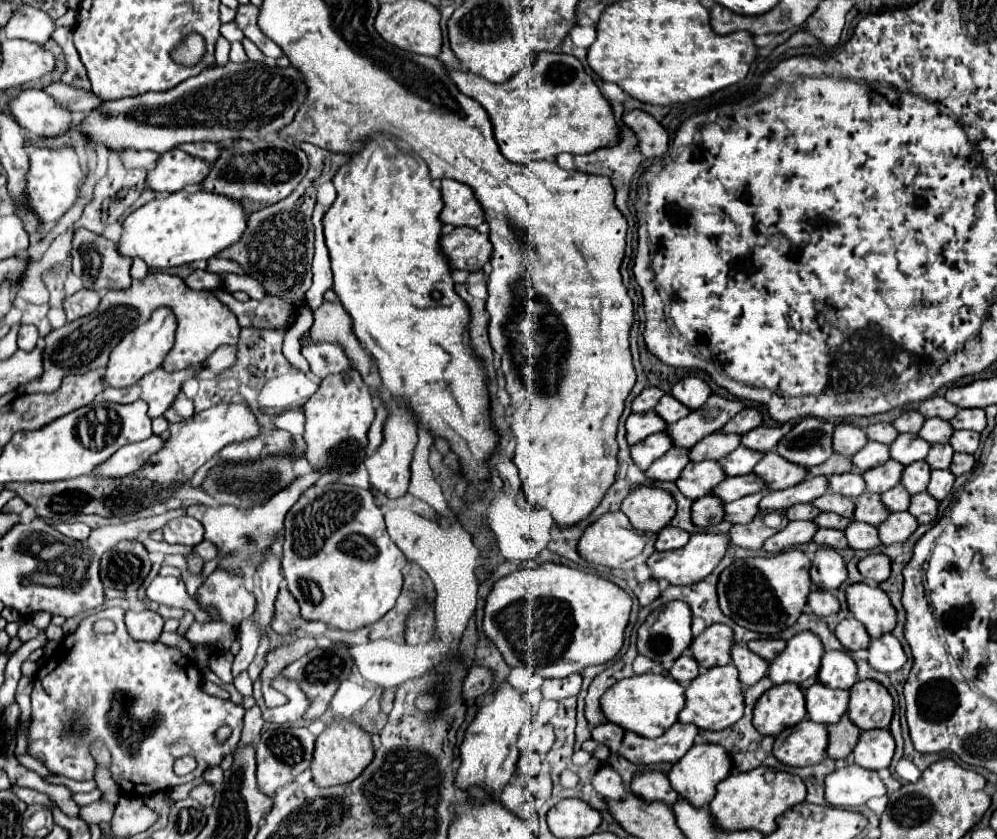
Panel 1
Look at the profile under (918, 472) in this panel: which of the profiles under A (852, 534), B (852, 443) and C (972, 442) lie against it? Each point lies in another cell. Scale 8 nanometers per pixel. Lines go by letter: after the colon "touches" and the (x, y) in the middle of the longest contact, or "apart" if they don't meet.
A: apart
B: apart
C: apart

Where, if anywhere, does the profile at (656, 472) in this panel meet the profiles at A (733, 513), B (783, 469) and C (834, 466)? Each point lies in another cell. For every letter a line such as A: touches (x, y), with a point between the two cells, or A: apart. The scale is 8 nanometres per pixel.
A: apart
B: apart
C: apart

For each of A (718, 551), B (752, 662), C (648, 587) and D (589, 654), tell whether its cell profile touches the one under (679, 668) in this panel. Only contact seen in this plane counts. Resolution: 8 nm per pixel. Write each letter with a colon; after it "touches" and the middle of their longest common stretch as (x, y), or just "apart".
A: apart
B: apart
C: apart
D: apart

